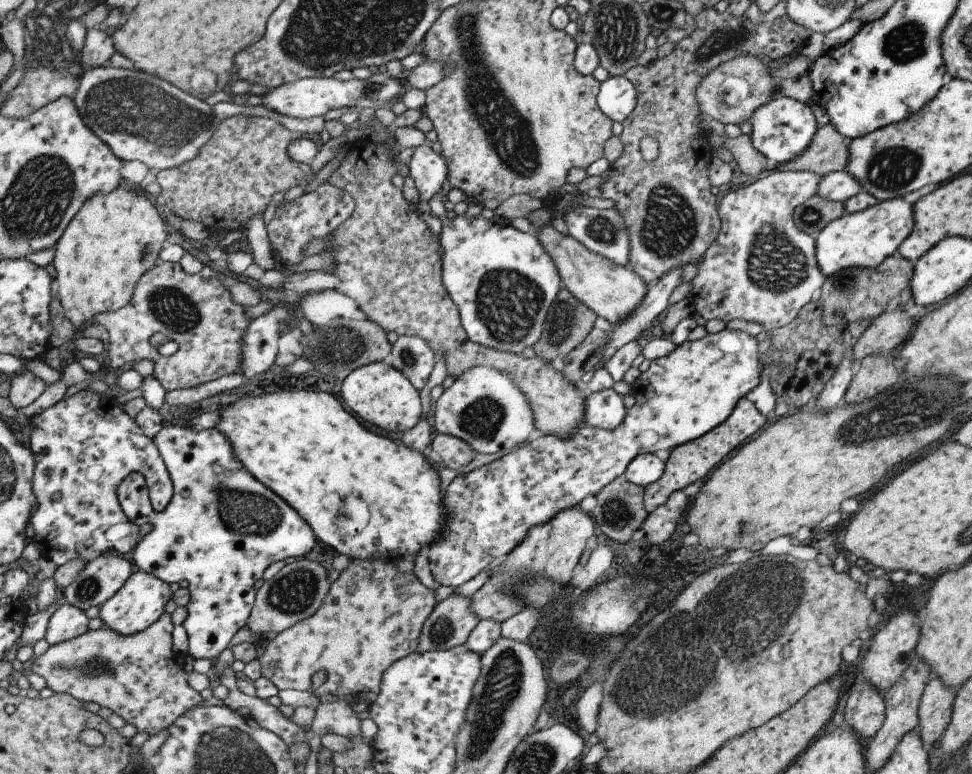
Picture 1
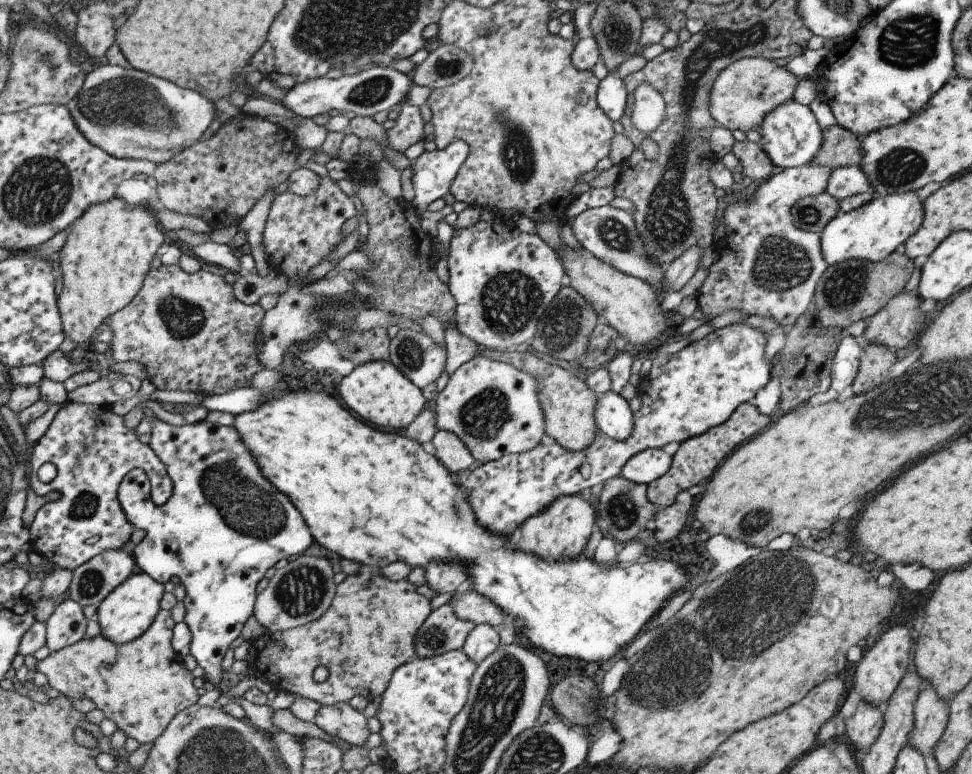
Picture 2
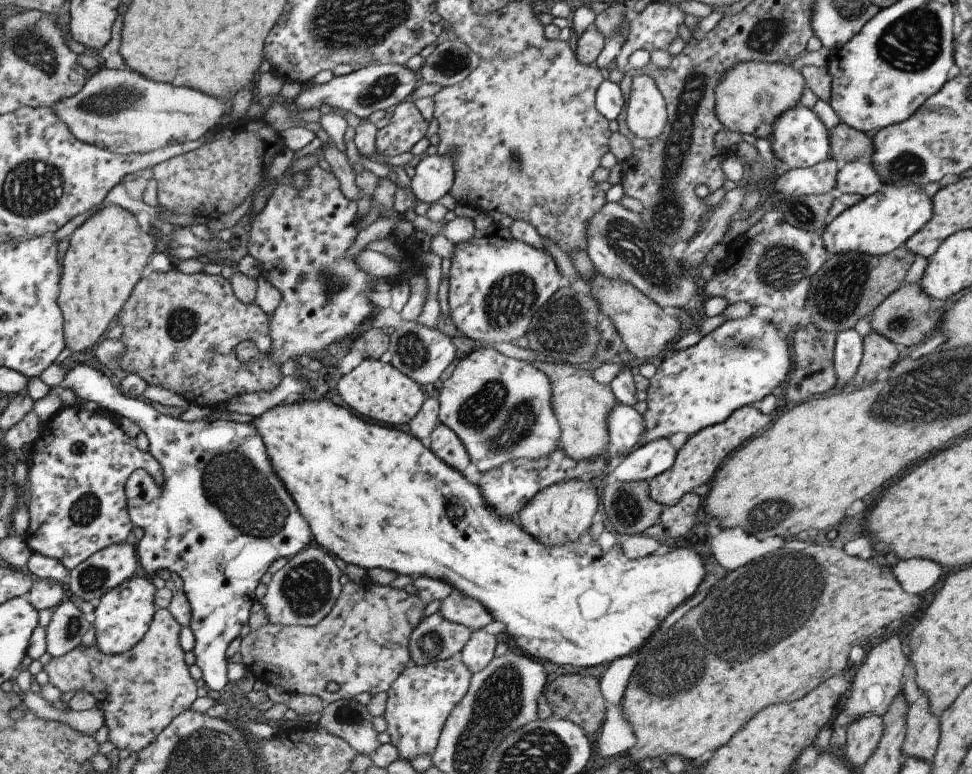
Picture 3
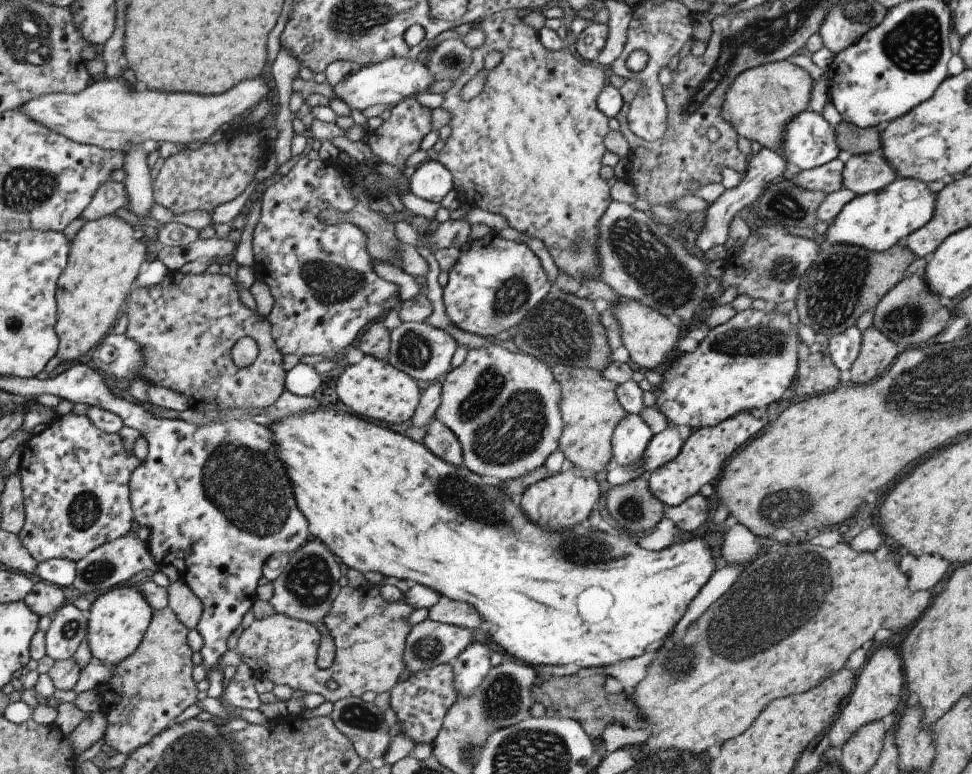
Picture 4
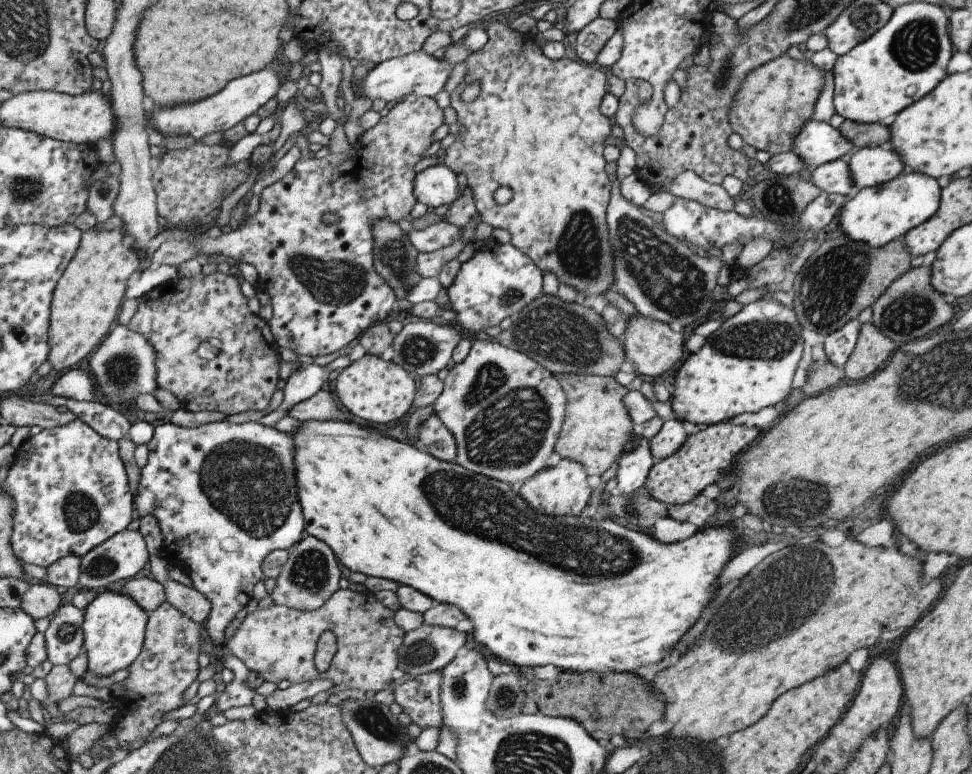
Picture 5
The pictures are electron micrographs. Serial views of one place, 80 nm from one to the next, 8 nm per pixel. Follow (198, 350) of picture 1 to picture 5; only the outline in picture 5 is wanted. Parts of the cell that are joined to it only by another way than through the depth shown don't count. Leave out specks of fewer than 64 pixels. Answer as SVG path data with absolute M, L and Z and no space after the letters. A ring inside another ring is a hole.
M215 271L207 276L199 273L191 278L176 276L137 298L138 310L127 326L141 333L155 347L158 387L171 392L185 410L209 410L226 415L246 410L262 411L280 385L277 375L279 355L268 321L249 312L238 281L235 271L228 274ZM207 337L215 337L222 343L219 353L210 361L195 354L198 344Z

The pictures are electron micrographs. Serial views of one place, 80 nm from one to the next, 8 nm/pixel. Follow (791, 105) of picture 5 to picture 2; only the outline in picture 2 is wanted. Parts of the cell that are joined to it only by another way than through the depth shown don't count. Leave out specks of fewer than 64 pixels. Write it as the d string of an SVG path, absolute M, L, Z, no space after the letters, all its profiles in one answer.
M743 57L720 70L708 94L708 111L717 125L727 130L758 130L765 114L782 102L792 99L798 78L785 72L783 67L761 57Z

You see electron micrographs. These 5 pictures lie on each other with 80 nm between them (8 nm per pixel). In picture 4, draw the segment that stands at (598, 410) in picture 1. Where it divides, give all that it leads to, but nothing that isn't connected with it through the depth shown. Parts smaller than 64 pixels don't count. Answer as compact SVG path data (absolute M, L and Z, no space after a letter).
M627 414L612 432L612 456L617 466L637 466L653 434L639 416Z

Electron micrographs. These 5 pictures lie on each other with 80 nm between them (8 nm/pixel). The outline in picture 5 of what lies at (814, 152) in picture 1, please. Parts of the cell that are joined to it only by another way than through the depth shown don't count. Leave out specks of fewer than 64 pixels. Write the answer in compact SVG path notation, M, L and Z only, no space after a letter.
M844 119L837 130L846 141L852 143L852 146L857 146L857 148L879 147L888 144L889 131L887 125L888 122L883 124L856 123Z

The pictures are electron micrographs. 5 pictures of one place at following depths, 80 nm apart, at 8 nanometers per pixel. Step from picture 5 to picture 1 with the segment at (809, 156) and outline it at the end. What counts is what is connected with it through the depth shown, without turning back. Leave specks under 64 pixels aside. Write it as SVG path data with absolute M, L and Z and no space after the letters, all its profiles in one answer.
M775 95L766 103L758 106L748 118L751 144L767 160L769 167L796 157L810 143L816 123L811 110L802 102L792 98Z

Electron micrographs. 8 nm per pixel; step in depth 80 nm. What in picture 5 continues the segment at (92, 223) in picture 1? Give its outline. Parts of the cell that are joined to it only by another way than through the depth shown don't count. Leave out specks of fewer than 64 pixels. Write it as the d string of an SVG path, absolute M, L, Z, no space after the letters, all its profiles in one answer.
M91 227L82 232L82 241L66 272L59 279L52 303L50 342L52 349L49 362L58 376L87 358L117 322L119 308L123 304L127 282L133 272L139 270L139 250L125 246L125 228L98 230Z

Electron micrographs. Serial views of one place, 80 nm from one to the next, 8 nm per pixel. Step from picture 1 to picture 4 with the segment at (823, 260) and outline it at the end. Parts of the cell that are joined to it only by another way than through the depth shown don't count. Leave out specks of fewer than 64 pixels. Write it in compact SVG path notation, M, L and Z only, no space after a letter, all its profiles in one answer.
M897 175L895 180L876 192L851 198L833 222L821 228L821 240L826 244L859 246L874 252L884 252L898 242L899 238L904 240L922 228L932 218L935 205L936 193L929 189L927 183Z

